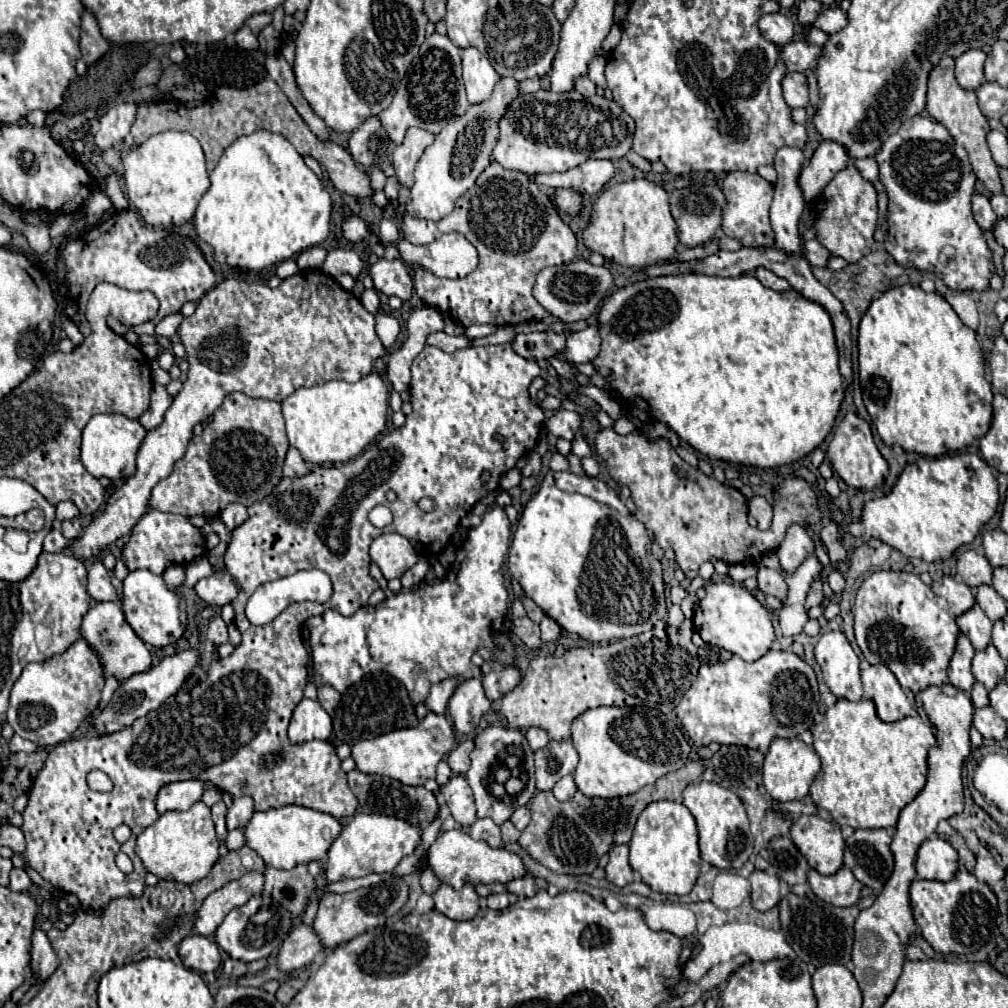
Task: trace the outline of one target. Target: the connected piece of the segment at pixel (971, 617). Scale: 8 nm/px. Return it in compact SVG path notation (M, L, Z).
M973 605L969 611L959 615L957 627L961 629L961 633L965 633L971 639L971 643L977 651L985 649L991 641L993 623L989 621L989 617L983 613L983 609L979 605Z

